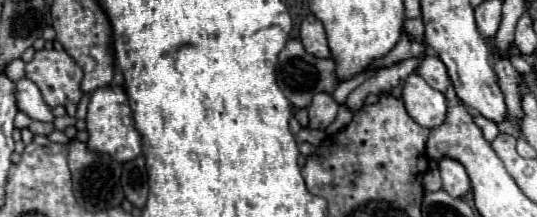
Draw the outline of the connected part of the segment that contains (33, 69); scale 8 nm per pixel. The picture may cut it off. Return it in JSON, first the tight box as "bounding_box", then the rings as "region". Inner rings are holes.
{"bounding_box":[25,49,83,115],"region":[[[41,49],[25,67],[25,77],[31,79],[49,107],[63,105],[67,115],[75,115],[81,99],[83,71],[65,51]]]}

